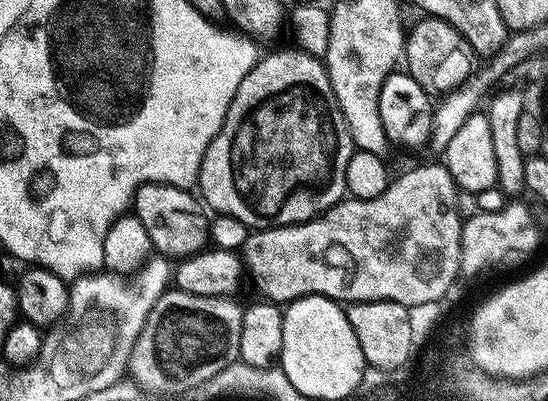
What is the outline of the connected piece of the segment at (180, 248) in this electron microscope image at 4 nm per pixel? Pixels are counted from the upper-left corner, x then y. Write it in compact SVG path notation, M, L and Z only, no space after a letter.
M141 184L134 191L133 215L144 222L144 230L148 230L150 246L155 253L167 258L185 258L194 256L207 247L210 224L207 218L205 220L198 213L199 201L194 201L190 195L187 189L171 184Z

